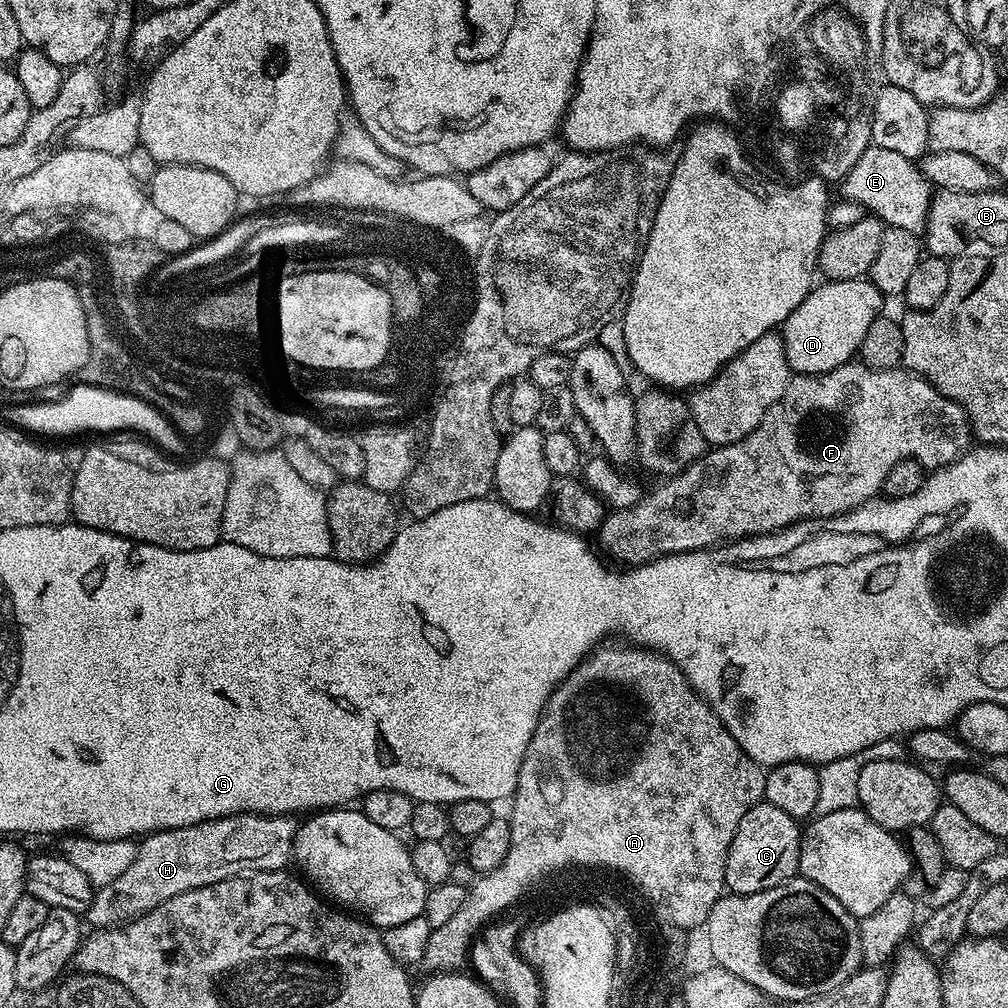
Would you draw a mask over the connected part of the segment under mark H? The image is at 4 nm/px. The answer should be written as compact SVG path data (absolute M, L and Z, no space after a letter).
M239 812L233 816L198 822L194 826L151 833L135 845L130 866L126 866L126 870L122 870L122 874L118 874L114 882L101 884L95 889L86 920L96 930L116 928L154 910L154 906L162 906L162 902L166 902L166 898L174 898L174 894L186 894L186 890L198 890L226 878L247 876L253 872L278 872L287 869L293 859L292 847L296 841L298 824L294 821L292 816L259 816L257 812Z

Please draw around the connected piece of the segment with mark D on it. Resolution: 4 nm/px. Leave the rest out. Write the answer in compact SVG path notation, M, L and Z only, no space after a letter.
M851 278L852 280L832 280L829 284L817 283L794 314L790 314L782 325L784 349L789 369L801 376L817 376L823 372L834 370L838 366L849 363L859 353L862 338L866 338L866 330L870 330L870 322L881 315L880 308L886 303L884 293L872 284L868 278Z

